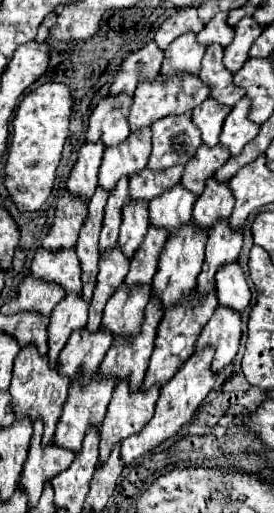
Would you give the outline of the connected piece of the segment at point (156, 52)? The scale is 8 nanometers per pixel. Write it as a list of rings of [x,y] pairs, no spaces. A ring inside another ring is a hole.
[[[151,40],[145,48],[129,54],[123,60],[121,68],[117,70],[113,78],[111,94],[127,92],[129,96],[133,96],[133,90],[141,78],[153,80],[159,74],[161,62],[163,62],[163,50]]]

